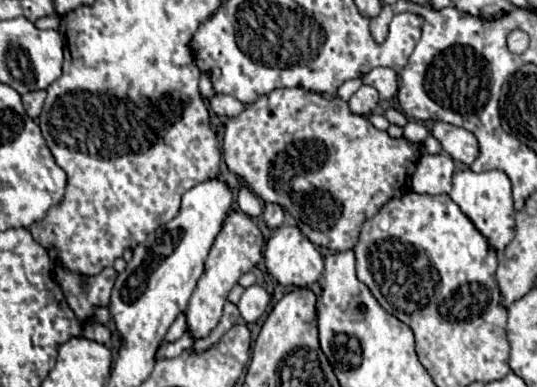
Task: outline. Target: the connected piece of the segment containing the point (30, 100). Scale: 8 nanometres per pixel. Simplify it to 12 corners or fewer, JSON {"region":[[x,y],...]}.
{"region":[[45,91],[23,95],[27,115],[37,119],[41,113]]}

